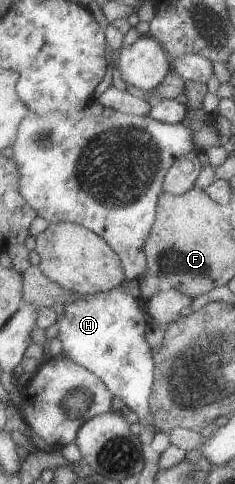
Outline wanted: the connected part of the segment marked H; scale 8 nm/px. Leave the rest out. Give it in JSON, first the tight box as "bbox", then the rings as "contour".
{"bbox":[55,286,157,434],"contour":[[[116,286],[110,291],[78,297],[74,303],[63,305],[63,312],[55,321],[58,329],[56,337],[61,345],[59,352],[88,369],[113,396],[120,397],[126,407],[136,413],[142,429],[148,429],[151,434],[157,433],[149,409],[154,362],[144,338],[151,324],[142,298]]]}

